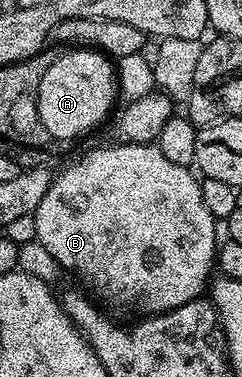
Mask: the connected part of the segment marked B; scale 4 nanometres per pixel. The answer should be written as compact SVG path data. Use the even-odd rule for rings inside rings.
M113 141L110 147L97 147L94 151L86 153L82 159L74 161L70 167L65 167L54 174L53 184L43 193L43 201L39 201L37 210L32 214L35 221L35 233L37 242L43 245L50 253L53 260L62 269L69 269L76 273L81 279L81 284L100 304L112 314L133 315L129 317L148 317L157 315L179 305L187 304L191 300L204 294L203 289L207 287L208 281L213 273L216 260L216 249L219 245L219 223L213 214L207 209L203 201L203 193L198 176L192 170L183 165L175 165L175 161L167 161L163 153L153 143L127 143L124 141Z

